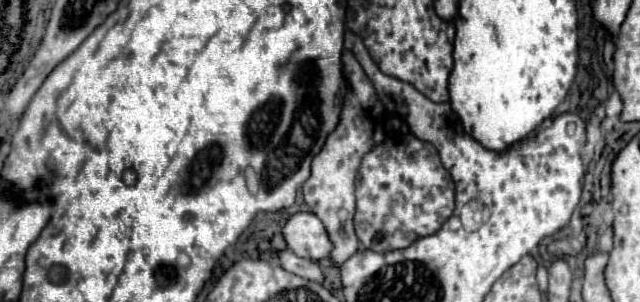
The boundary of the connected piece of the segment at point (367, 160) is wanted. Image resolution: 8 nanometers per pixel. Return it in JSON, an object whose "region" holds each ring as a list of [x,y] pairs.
{"region":[[[413,134],[405,140],[385,140],[363,156],[357,176],[355,232],[359,242],[375,252],[407,248],[407,236],[435,234],[455,210],[455,186],[441,166],[437,150]]]}

